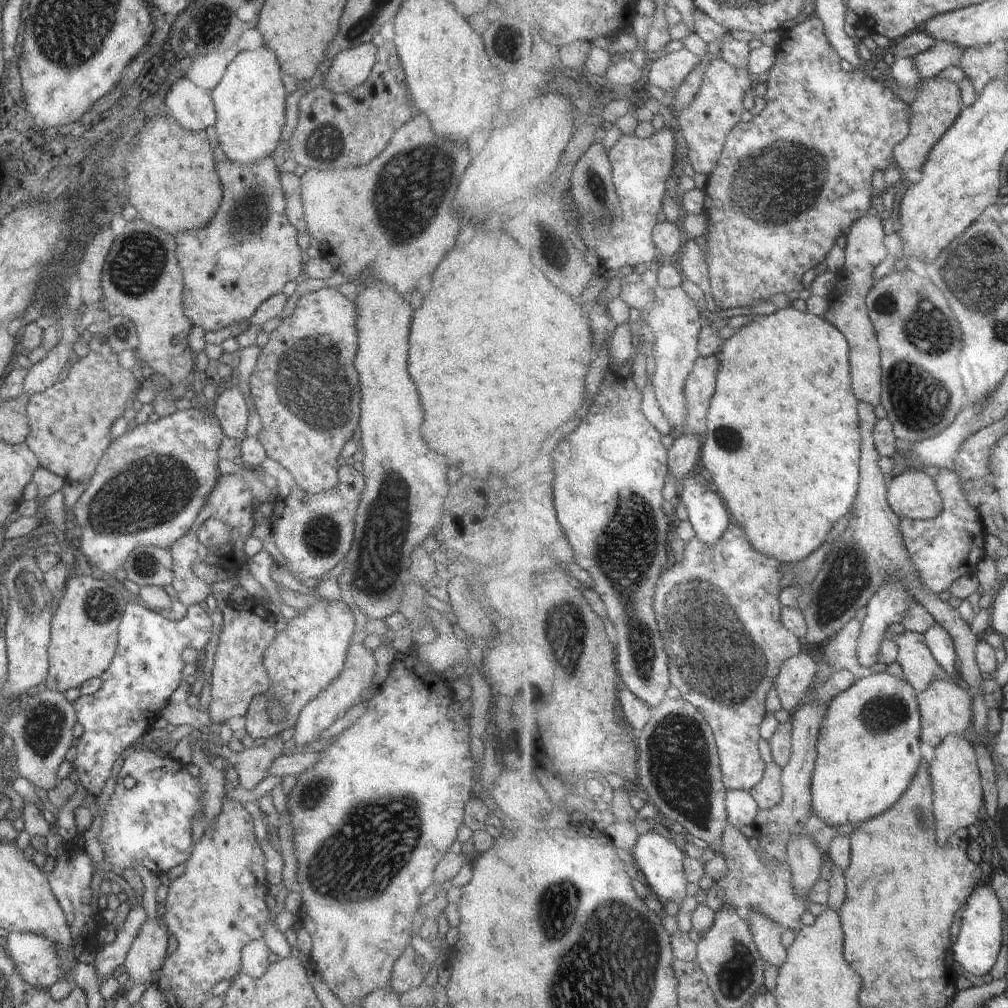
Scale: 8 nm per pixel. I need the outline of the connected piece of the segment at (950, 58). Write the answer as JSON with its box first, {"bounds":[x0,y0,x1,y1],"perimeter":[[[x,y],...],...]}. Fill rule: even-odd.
{"bounds":[915,41,963,79],"perimeter":[[[939,41],[936,47],[915,58],[920,76],[934,79],[948,68],[962,66],[963,47],[949,41]]]}

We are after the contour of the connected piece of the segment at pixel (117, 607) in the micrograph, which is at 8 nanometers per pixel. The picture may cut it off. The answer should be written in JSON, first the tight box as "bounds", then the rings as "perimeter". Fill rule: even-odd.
{"bounds":[43,572,127,693],"perimeter":[[[79,572],[66,582],[62,599],[55,601],[56,614],[51,619],[50,641],[47,647],[49,666],[43,686],[50,691],[64,693],[70,688],[80,687],[90,678],[100,677],[114,659],[119,642],[119,625],[127,604],[109,578],[96,580],[92,576],[84,576]]]}

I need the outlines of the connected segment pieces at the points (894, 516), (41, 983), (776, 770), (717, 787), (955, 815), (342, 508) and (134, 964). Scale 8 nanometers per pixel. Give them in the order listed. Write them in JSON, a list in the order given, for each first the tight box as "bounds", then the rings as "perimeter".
[{"bounds":[803,402,990,737],"perimeter":[[[860,402],[860,414],[862,414],[862,424],[864,424],[864,440],[859,498],[857,499],[857,504],[854,508],[851,524],[841,537],[838,538],[838,542],[836,542],[833,547],[833,552],[829,555],[822,573],[816,578],[816,581],[812,585],[808,586],[808,589],[812,593],[812,602],[810,602],[803,611],[809,627],[807,640],[812,644],[822,645],[836,639],[839,633],[856,617],[858,610],[864,608],[864,606],[869,606],[878,592],[887,584],[887,581],[900,576],[903,579],[907,590],[934,616],[934,619],[940,625],[944,626],[948,632],[952,634],[958,657],[962,663],[959,680],[969,688],[971,694],[974,696],[974,733],[979,736],[988,737],[988,734],[990,734],[990,706],[988,706],[988,700],[986,700],[987,694],[982,689],[984,678],[982,678],[982,672],[977,660],[978,646],[980,645],[982,636],[974,634],[974,630],[970,628],[970,625],[968,625],[961,616],[959,608],[954,608],[950,602],[942,600],[942,596],[939,596],[937,593],[934,593],[927,588],[921,577],[920,570],[916,567],[916,564],[912,562],[912,556],[910,556],[910,552],[908,552],[907,542],[904,539],[901,517],[895,512],[889,501],[889,477],[884,475],[882,473],[882,468],[880,468],[880,458],[882,456],[880,455],[877,443],[875,442],[875,427],[879,423],[878,416],[876,416],[876,408],[874,408],[872,404]]]},{"bounds":[4,931,61,991],"perimeter":[[[13,931],[6,937],[4,950],[30,987],[48,991],[61,980],[57,949],[49,939]]]},{"bounds":[752,761,785,809],"perimeter":[[[775,761],[767,766],[767,776],[753,790],[752,794],[759,802],[760,809],[772,809],[783,802],[785,796],[784,772]]]},{"bounds":[637,697,730,856],"perimeter":[[[668,697],[658,707],[654,708],[653,716],[652,716],[652,719],[650,720],[650,723],[646,726],[646,728],[644,728],[643,734],[640,736],[640,738],[637,739],[637,741],[640,744],[640,751],[641,751],[641,754],[640,754],[641,785],[640,786],[644,790],[644,795],[648,799],[648,801],[650,801],[666,817],[668,817],[672,821],[680,823],[680,825],[683,825],[686,828],[687,833],[689,834],[690,837],[696,836],[696,837],[699,837],[700,839],[703,839],[710,846],[712,846],[712,848],[721,852],[725,856],[725,853],[723,852],[723,835],[724,835],[725,829],[727,828],[728,824],[730,824],[729,815],[727,812],[727,795],[728,795],[729,789],[727,788],[727,785],[724,783],[723,768],[722,768],[722,764],[721,764],[721,755],[719,752],[719,744],[717,741],[717,737],[715,736],[715,732],[711,728],[711,725],[708,723],[707,717],[694,704],[687,702],[682,697],[680,697],[679,699],[672,699],[672,698]]]},{"bounds":[931,736,984,844],"perimeter":[[[948,736],[944,743],[937,748],[931,762],[931,776],[935,789],[935,818],[940,832],[940,844],[948,844],[948,840],[968,826],[980,825],[984,816],[984,788],[982,774],[978,768],[978,758],[973,742],[964,737]]]},{"bounds":[260,457,365,583],"perimeter":[[[269,457],[262,462],[260,470],[263,470],[263,476],[270,475],[278,483],[278,496],[273,501],[274,511],[269,520],[274,544],[288,562],[284,567],[301,583],[310,578],[320,579],[342,562],[350,550],[355,530],[354,516],[365,486],[363,475],[353,466],[340,466],[339,482],[334,489],[310,495],[295,484],[288,470]]]},{"bounds":[125,920,167,987],"perimeter":[[[147,920],[137,940],[125,957],[127,974],[137,984],[149,987],[154,973],[159,973],[167,958],[167,930],[154,920]]]}]

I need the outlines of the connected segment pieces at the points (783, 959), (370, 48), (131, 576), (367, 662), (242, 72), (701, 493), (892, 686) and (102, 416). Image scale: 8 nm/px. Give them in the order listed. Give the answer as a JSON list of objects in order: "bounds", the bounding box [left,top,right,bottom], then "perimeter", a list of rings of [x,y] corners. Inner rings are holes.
[{"bounds":[746,910,789,969],"perimeter":[[[749,910],[746,918],[750,921],[755,942],[763,958],[779,969],[789,960],[789,950],[782,944],[782,928],[759,911]]]},{"bounds":[324,43,378,93],"perimeter":[[[373,43],[341,51],[334,57],[324,85],[334,93],[348,93],[363,84],[378,63]]]},{"bounds":[124,546,174,589],"perimeter":[[[138,546],[130,552],[124,569],[127,579],[138,587],[155,585],[164,589],[174,581],[170,552],[152,546]]]},{"bounds":[294,640,378,750],"perimeter":[[[354,640],[354,644],[348,648],[346,661],[342,673],[336,681],[333,681],[327,690],[320,692],[320,695],[311,702],[308,702],[300,712],[294,730],[295,750],[308,746],[312,742],[321,738],[322,732],[330,728],[337,719],[344,717],[345,713],[360,700],[364,690],[376,688],[378,681],[375,677],[377,664],[371,650],[366,648],[363,643]]]},{"bounds":[210,45,287,167],"perimeter":[[[265,45],[236,54],[218,85],[210,91],[217,115],[218,144],[228,161],[248,167],[271,156],[281,141],[287,96],[278,60]]]},{"bounds":[679,475,734,547],"perimeter":[[[694,475],[685,479],[679,500],[686,505],[689,521],[699,540],[707,546],[714,547],[734,523],[729,508],[718,491],[713,486],[706,489]]]},{"bounds":[813,671,924,828],"perimeter":[[[885,671],[884,673],[867,673],[863,675],[858,682],[852,686],[847,692],[840,694],[830,705],[827,720],[824,722],[822,733],[819,737],[819,758],[815,776],[813,779],[813,810],[814,814],[824,820],[828,825],[834,828],[852,822],[868,822],[876,819],[878,816],[884,815],[890,811],[896,804],[903,800],[908,790],[915,782],[916,776],[924,764],[922,750],[920,745],[923,743],[923,714],[919,704],[919,694],[915,687],[906,679],[900,679],[898,676]]]},{"bounds":[25,350,140,484],"perimeter":[[[91,350],[67,371],[68,376],[64,380],[59,380],[45,392],[30,396],[27,405],[29,434],[25,446],[36,456],[40,467],[65,482],[89,484],[98,462],[111,444],[112,424],[125,414],[127,400],[138,390],[140,377],[136,371],[123,368],[118,353],[110,352],[104,356],[100,351]]]}]

